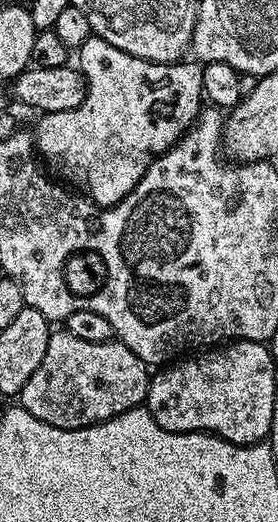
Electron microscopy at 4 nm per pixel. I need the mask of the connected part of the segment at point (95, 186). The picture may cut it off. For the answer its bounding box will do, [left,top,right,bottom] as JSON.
[35,35,203,210]

